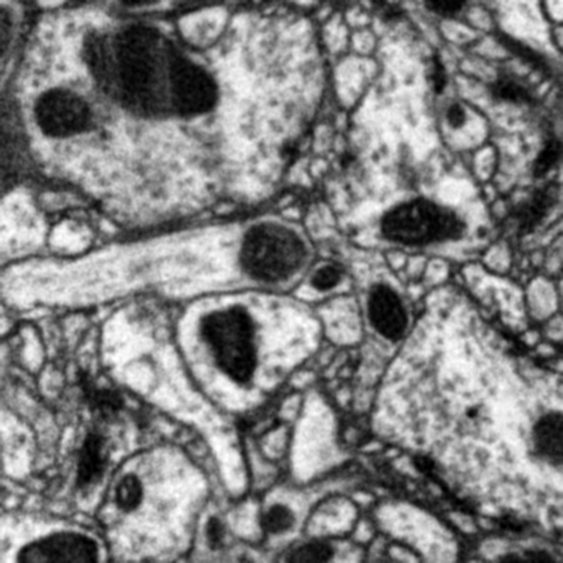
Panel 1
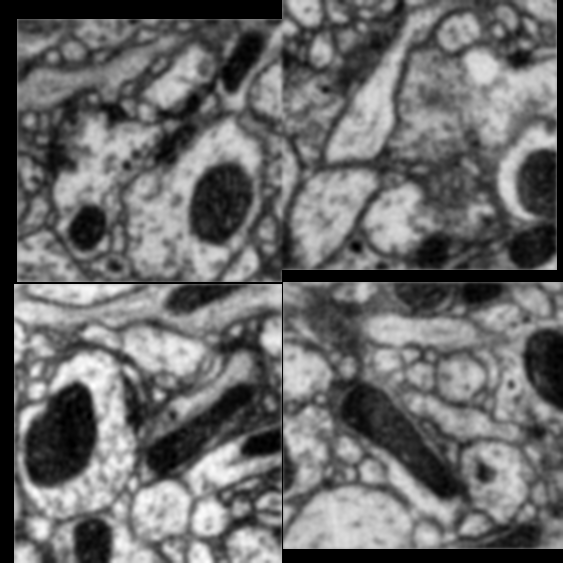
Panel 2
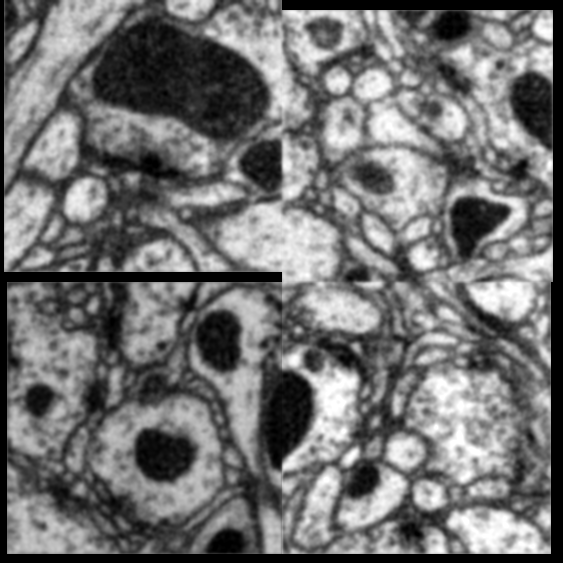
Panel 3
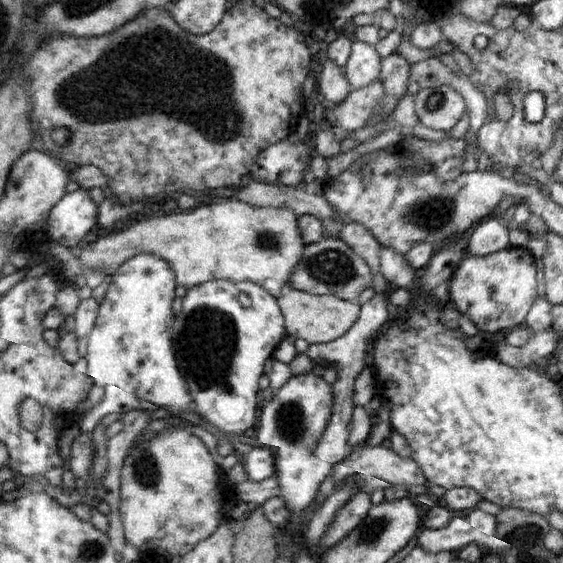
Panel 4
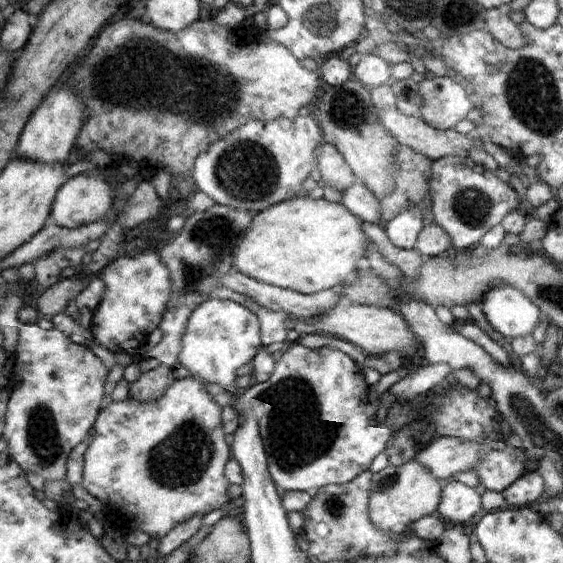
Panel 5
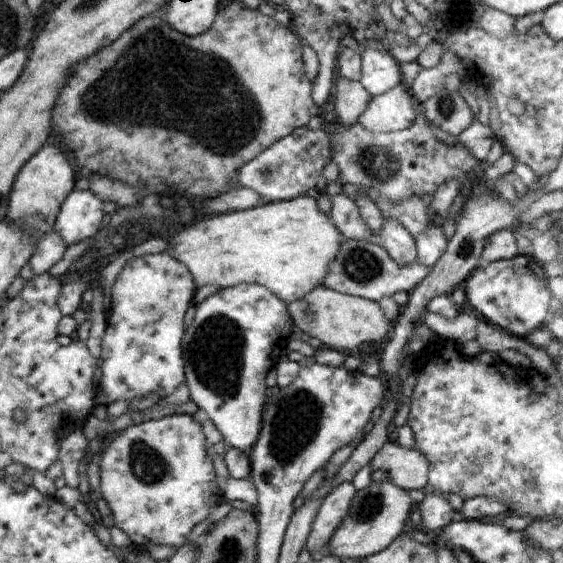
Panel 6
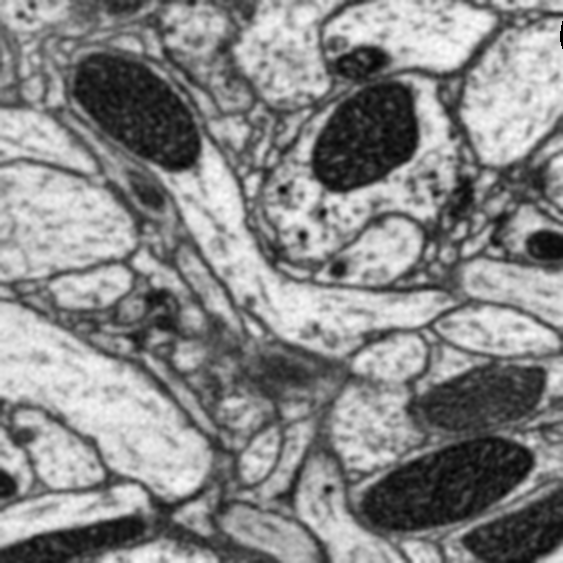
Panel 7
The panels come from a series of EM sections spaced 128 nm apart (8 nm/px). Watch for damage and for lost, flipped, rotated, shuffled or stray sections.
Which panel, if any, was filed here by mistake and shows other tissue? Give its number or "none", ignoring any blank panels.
7

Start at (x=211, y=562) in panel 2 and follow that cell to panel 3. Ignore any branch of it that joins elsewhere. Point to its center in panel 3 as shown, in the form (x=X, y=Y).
(x=435, y=542)

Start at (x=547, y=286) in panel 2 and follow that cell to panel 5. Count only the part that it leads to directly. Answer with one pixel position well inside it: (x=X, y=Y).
(x=543, y=13)

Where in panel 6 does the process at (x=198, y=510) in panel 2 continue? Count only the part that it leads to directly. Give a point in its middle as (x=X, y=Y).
(x=435, y=513)

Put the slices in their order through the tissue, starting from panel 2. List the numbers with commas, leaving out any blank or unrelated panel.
2, 5, 3, 6, 4, 1

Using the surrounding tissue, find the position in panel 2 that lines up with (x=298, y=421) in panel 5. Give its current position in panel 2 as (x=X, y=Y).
(x=53, y=442)

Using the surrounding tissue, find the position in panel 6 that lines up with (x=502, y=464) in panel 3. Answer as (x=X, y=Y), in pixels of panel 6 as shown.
(x=514, y=474)

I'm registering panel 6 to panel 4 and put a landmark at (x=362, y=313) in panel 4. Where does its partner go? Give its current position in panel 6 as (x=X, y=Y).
(x=380, y=312)

